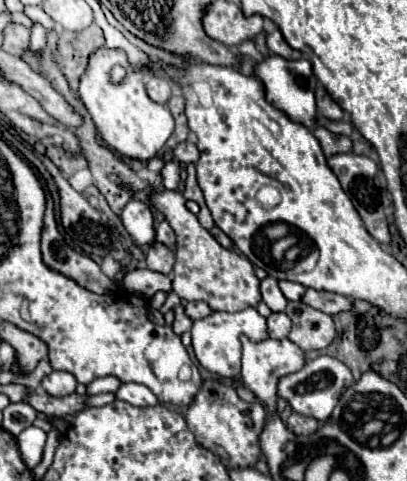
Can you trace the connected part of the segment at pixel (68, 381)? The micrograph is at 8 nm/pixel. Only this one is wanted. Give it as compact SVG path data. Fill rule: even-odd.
M54 370L42 378L42 388L52 396L66 396L76 390L76 378L70 372Z

